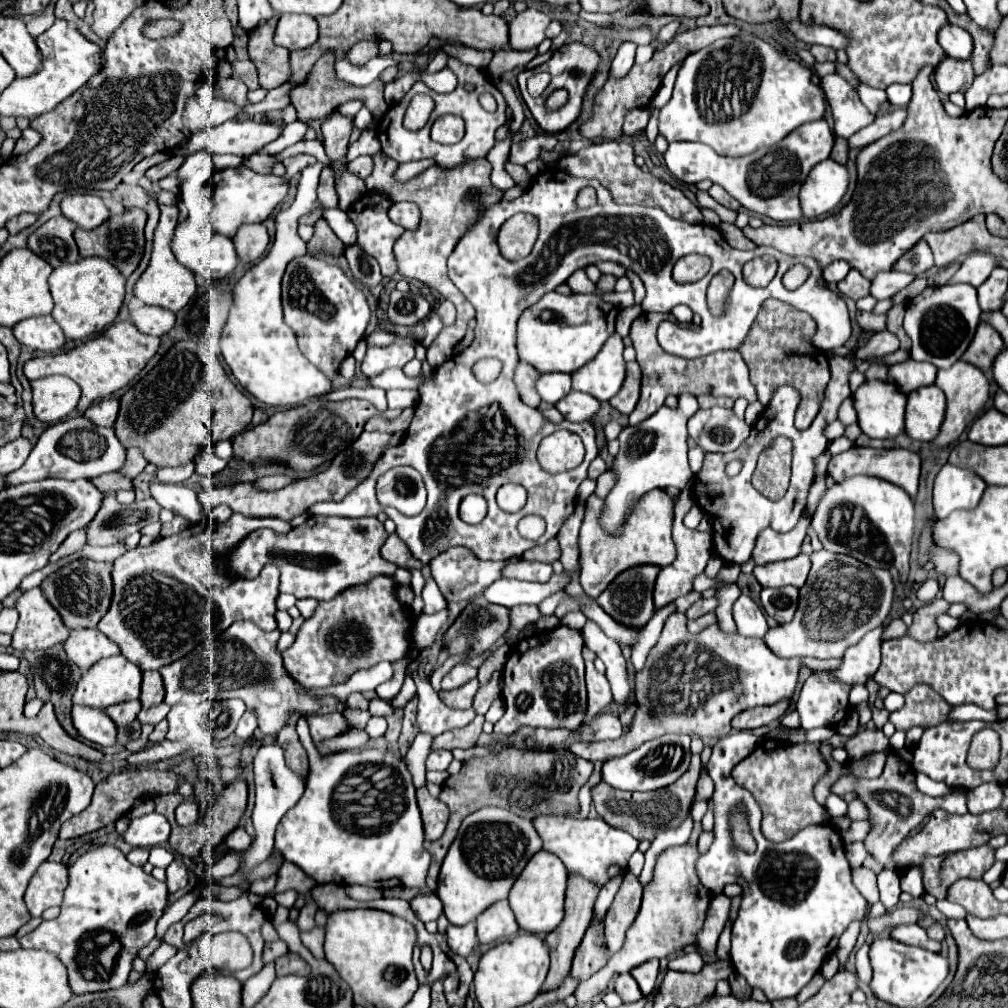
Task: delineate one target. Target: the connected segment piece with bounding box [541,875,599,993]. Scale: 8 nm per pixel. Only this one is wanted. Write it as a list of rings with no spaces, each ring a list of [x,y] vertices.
[[[575,875],[569,877],[569,889],[567,889],[567,899],[565,899],[565,919],[561,921],[561,925],[557,927],[557,931],[551,931],[547,935],[547,939],[545,939],[547,945],[549,945],[549,949],[551,949],[551,969],[549,969],[549,975],[547,975],[545,983],[543,983],[541,993],[557,989],[565,981],[565,977],[569,975],[575,949],[581,943],[585,931],[589,929],[591,911],[593,911],[593,903],[597,899],[597,893],[599,891],[597,891],[597,887],[593,883],[589,883],[589,881],[581,879],[581,877],[575,877]]]

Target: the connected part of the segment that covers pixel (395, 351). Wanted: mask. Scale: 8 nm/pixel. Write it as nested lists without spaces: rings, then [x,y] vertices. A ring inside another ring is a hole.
[[[389,320],[379,323],[378,331],[391,331],[395,335],[395,343],[389,347],[367,347],[367,355],[363,359],[361,371],[371,379],[391,367],[403,367],[415,357],[414,344],[416,339],[398,333],[393,323]]]

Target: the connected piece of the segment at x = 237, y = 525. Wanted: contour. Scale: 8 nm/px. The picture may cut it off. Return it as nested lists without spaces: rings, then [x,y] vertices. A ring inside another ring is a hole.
[[[233,513],[231,519],[224,523],[204,516],[196,524],[189,525],[187,523],[183,531],[173,533],[173,535],[163,535],[163,526],[161,526],[161,541],[155,541],[149,547],[133,549],[113,563],[113,587],[115,587],[113,601],[111,601],[107,615],[101,619],[101,623],[97,627],[113,643],[117,643],[121,653],[131,663],[135,663],[141,671],[159,671],[161,667],[175,663],[177,659],[185,657],[191,649],[195,649],[195,645],[201,643],[207,635],[221,633],[231,623],[235,623],[239,619],[253,621],[255,625],[259,625],[265,631],[277,629],[275,613],[277,613],[277,595],[279,595],[279,569],[275,565],[267,565],[255,579],[249,579],[249,581],[239,579],[239,583],[227,585],[223,589],[221,587],[219,589],[207,589],[203,583],[199,583],[199,577],[195,575],[195,567],[197,567],[195,559],[203,547],[208,547],[208,534],[212,534],[213,551],[219,555],[219,559],[223,559],[225,555],[229,555],[233,551],[233,547],[237,547],[237,543],[241,543],[241,539],[245,539],[251,531],[263,529],[263,527],[281,529],[281,533],[291,529],[291,525],[287,521],[281,521],[275,517],[261,517],[259,519],[259,517],[245,517],[241,513]]]

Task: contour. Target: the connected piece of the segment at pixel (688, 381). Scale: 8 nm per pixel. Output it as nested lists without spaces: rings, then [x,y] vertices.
[[[643,313],[633,321],[629,337],[633,339],[633,347],[637,351],[637,363],[643,369],[643,385],[641,385],[641,399],[635,407],[635,411],[629,415],[629,425],[637,425],[645,419],[649,419],[653,413],[659,411],[659,407],[665,403],[667,395],[681,397],[683,393],[689,393],[693,397],[699,395],[713,395],[713,397],[731,397],[731,399],[747,399],[747,403],[753,403],[755,387],[749,379],[749,369],[745,367],[745,361],[741,359],[739,351],[715,351],[705,357],[697,359],[683,359],[665,353],[657,343],[657,327],[663,319],[677,321],[671,313]]]

